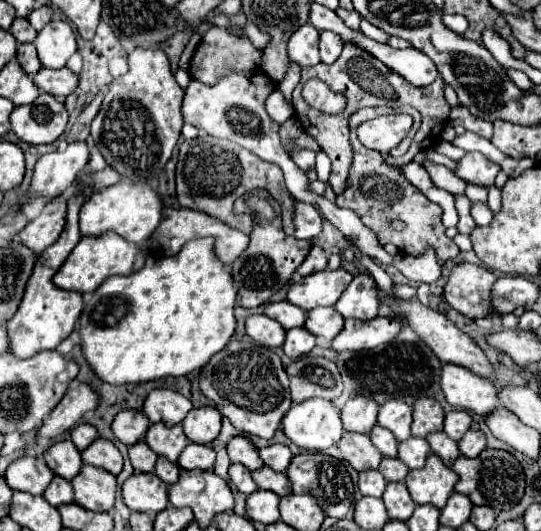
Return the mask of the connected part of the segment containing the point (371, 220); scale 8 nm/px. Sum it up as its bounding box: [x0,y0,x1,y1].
[335,106,461,266]

